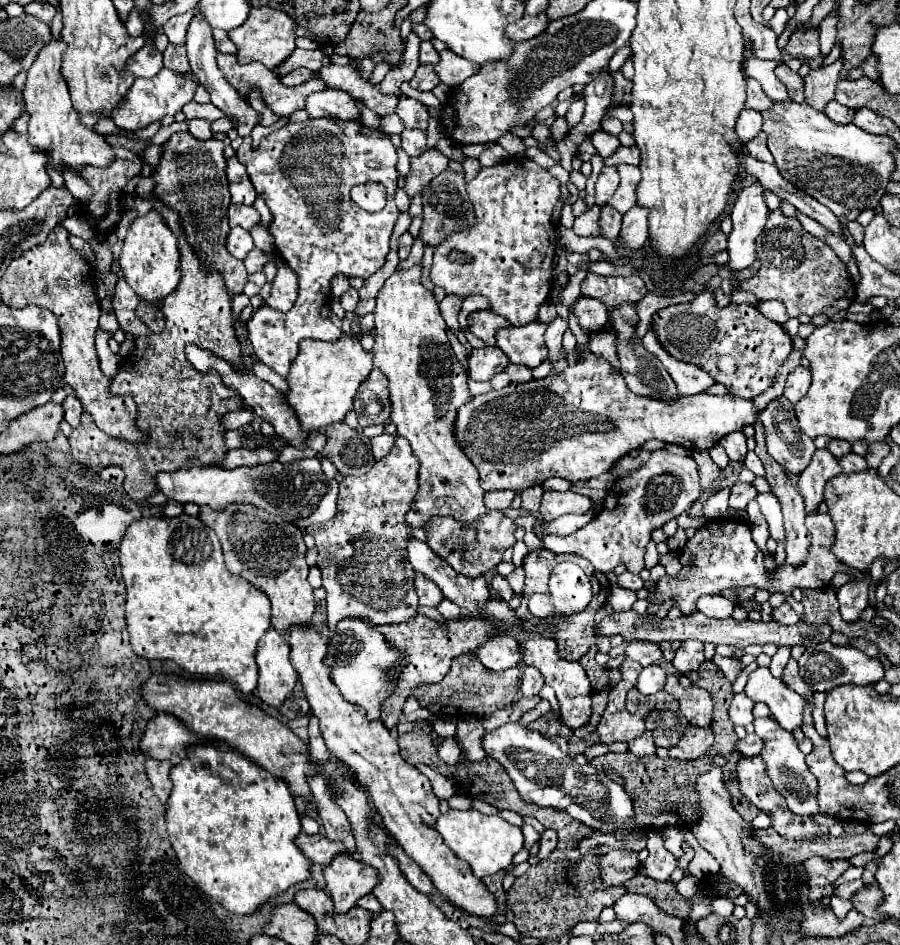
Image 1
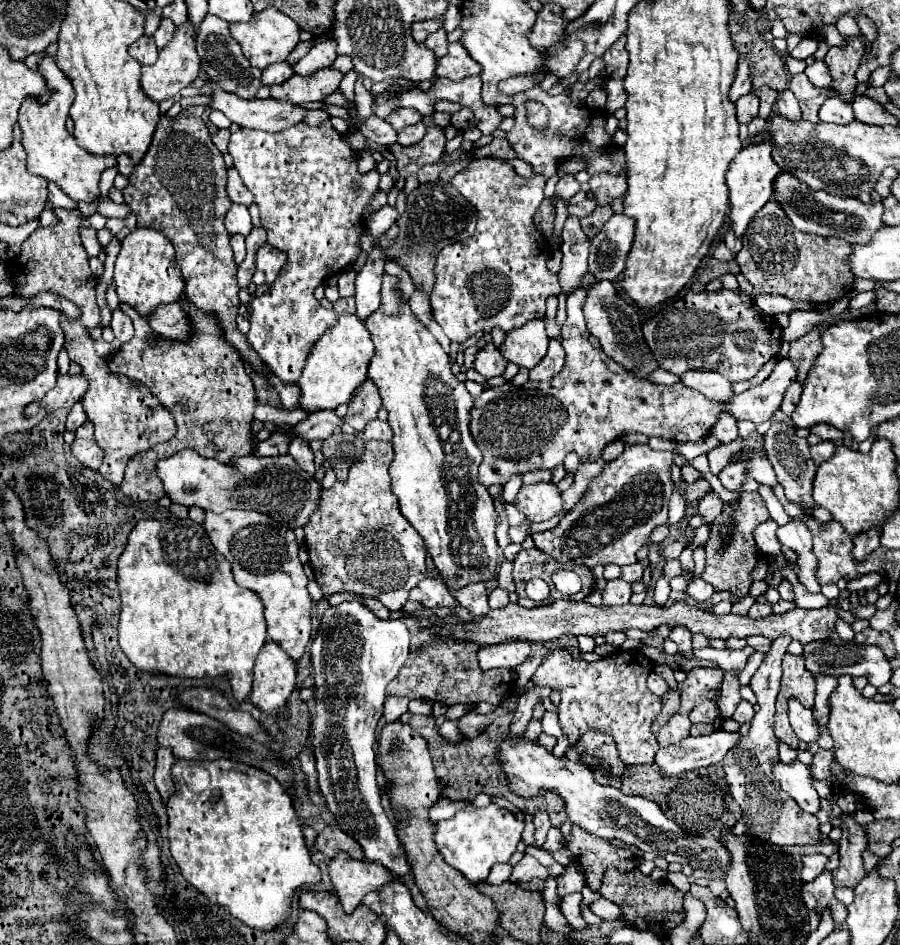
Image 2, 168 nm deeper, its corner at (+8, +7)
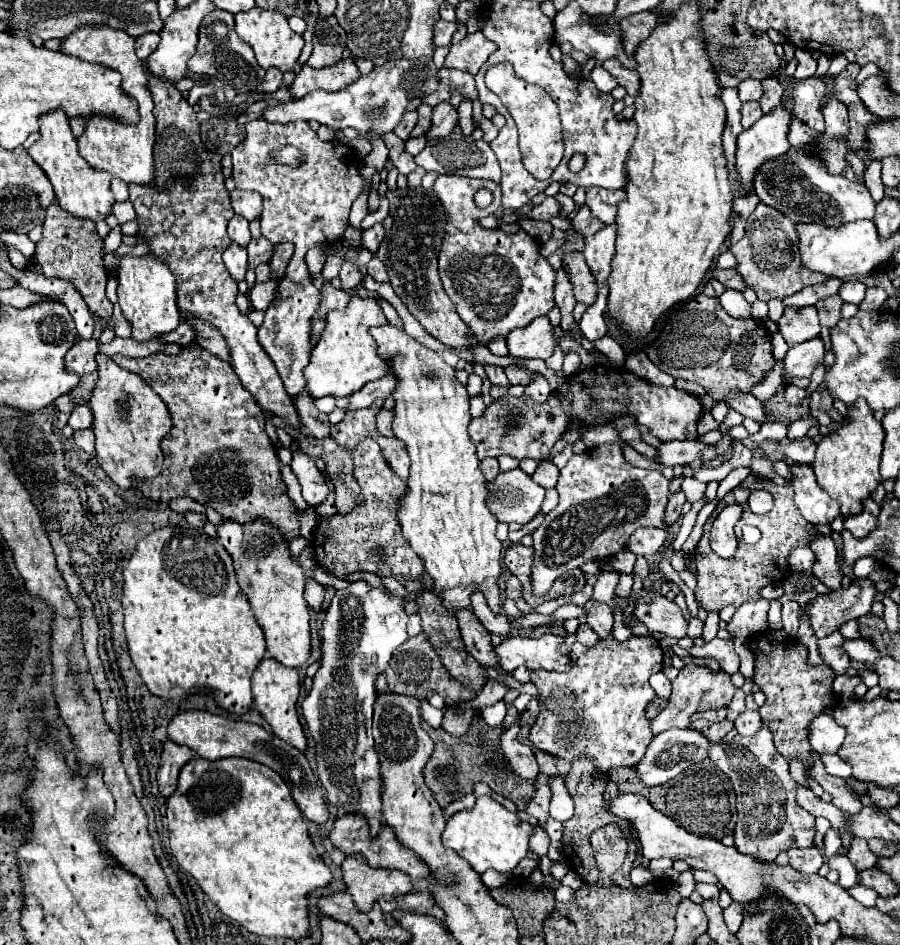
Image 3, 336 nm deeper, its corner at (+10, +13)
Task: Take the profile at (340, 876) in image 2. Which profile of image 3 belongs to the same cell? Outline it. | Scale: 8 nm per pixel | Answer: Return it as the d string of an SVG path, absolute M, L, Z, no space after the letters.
M362 855L346 857L342 863L342 875L348 893L354 897L356 907L362 913L370 913L380 897L398 897L412 891L412 879L406 873L374 869Z

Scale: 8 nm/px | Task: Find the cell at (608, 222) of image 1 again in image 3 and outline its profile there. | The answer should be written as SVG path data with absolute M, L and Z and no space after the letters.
M580 207L578 213L576 213L576 217L572 219L572 227L574 227L578 233L582 233L584 237L588 237L588 235L598 233L598 231L602 229L602 223L590 213L588 207Z

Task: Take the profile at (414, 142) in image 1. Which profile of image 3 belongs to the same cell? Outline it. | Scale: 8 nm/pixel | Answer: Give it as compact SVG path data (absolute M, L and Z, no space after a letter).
M422 103L422 105L418 107L418 125L416 125L416 129L412 131L412 137L424 135L424 133L430 129L430 119L432 119L432 107L426 105L426 103Z

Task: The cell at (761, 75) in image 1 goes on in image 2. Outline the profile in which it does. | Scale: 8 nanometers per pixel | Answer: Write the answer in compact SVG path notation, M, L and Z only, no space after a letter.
M788 89L778 95L776 111L778 111L778 113L784 113L786 117L794 117L794 119L802 117L802 115L800 115L800 107L798 107L798 99L796 99L794 93L788 91Z

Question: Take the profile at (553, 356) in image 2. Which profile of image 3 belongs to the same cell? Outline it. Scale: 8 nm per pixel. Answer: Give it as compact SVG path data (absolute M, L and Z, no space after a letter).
M536 373L534 381L524 389L524 399L532 399L532 403L536 403L536 405L546 405L546 401L550 401L550 393L552 393L552 389L550 389L548 381Z

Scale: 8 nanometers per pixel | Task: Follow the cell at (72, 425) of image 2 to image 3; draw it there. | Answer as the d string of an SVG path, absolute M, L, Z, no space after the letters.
M78 405L78 407L72 411L68 425L70 425L72 429L90 429L90 427L92 427L92 417L94 417L94 415L92 415L92 411L90 411L88 405Z

